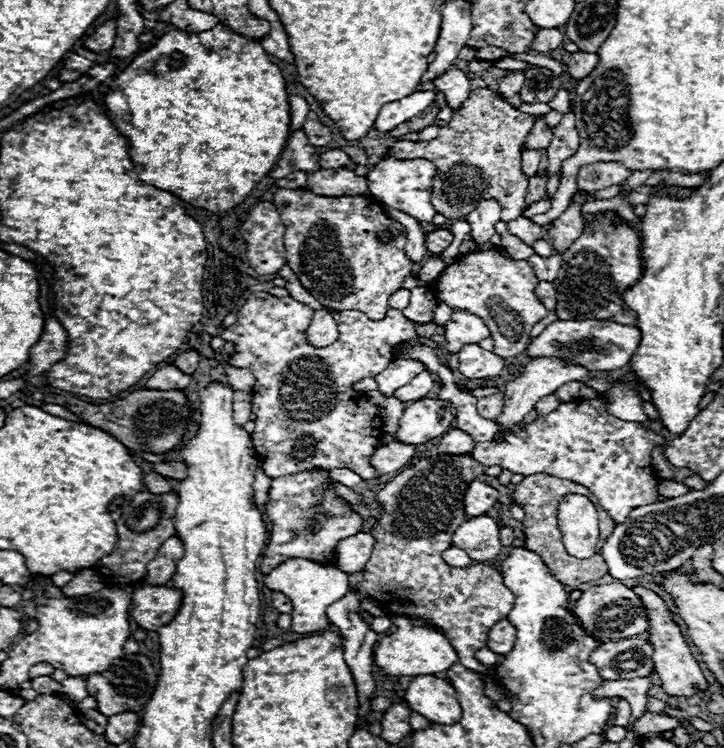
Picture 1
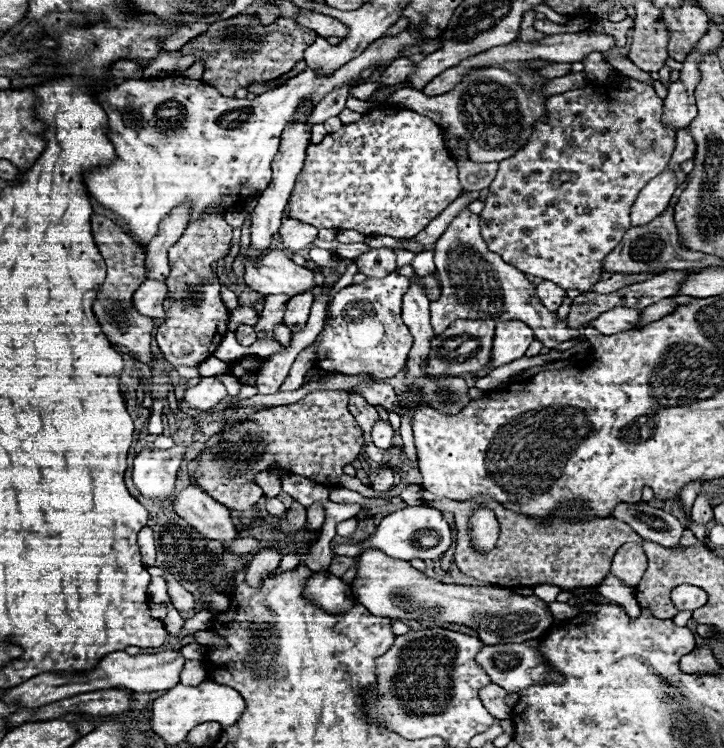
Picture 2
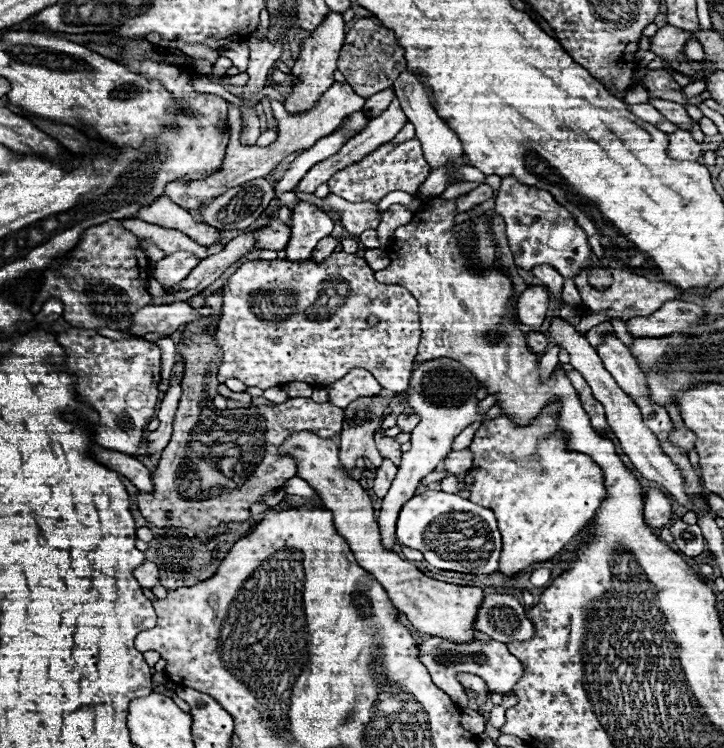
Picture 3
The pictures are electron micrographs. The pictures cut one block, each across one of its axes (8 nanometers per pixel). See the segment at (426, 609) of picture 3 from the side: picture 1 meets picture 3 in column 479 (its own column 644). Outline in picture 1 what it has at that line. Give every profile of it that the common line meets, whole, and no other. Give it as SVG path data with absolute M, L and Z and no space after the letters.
M634 586L634 592L640 596L640 600L642 600L644 608L646 608L646 616L648 616L648 622L650 622L648 642L654 648L652 662L654 662L654 672L662 680L662 688L670 696L694 696L696 692L704 692L708 682L702 676L702 670L700 670L698 662L694 660L694 656L690 652L690 646L688 646L680 626L676 624L672 612L664 604L664 600L658 594L654 594L652 590L642 588L642 586Z

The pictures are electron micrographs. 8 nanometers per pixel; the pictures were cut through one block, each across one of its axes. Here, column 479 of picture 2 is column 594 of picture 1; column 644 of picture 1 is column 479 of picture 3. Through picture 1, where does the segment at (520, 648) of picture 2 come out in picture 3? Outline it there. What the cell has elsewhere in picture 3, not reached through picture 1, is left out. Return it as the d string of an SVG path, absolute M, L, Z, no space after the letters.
M428 638L426 642L422 642L418 646L418 650L420 650L420 662L432 674L432 682L440 690L444 690L456 704L460 700L460 682L456 680L458 672L480 674L480 678L484 678L484 682L490 686L490 690L500 692L500 694L510 692L514 688L514 684L522 678L522 664L518 662L518 658L514 658L508 652L508 648L496 640L490 640L490 642L474 640L470 644L454 644L454 642L442 640L442 638Z

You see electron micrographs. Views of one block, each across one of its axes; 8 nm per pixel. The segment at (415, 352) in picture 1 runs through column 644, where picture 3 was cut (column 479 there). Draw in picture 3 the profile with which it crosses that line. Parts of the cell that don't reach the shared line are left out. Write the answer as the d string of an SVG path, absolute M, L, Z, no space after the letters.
M552 402L542 410L532 426L514 426L508 416L498 416L494 420L482 422L478 428L470 450L474 452L472 476L474 484L470 490L470 500L488 506L498 518L498 530L502 534L502 554L498 574L510 578L530 564L546 562L556 556L594 516L600 502L606 496L602 470L592 462L590 456L580 452L568 452L562 432L556 428L558 402Z

